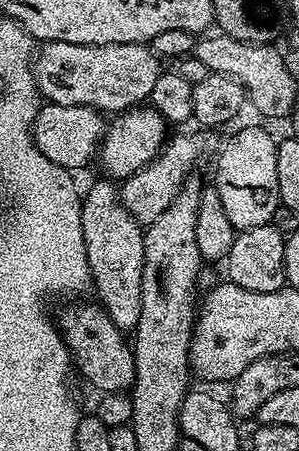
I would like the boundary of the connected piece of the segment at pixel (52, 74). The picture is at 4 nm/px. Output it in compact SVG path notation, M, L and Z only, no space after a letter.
M52 41L43 42L36 55L38 94L43 100L95 107L103 113L121 113L145 104L163 70L163 60L144 43L72 45Z

